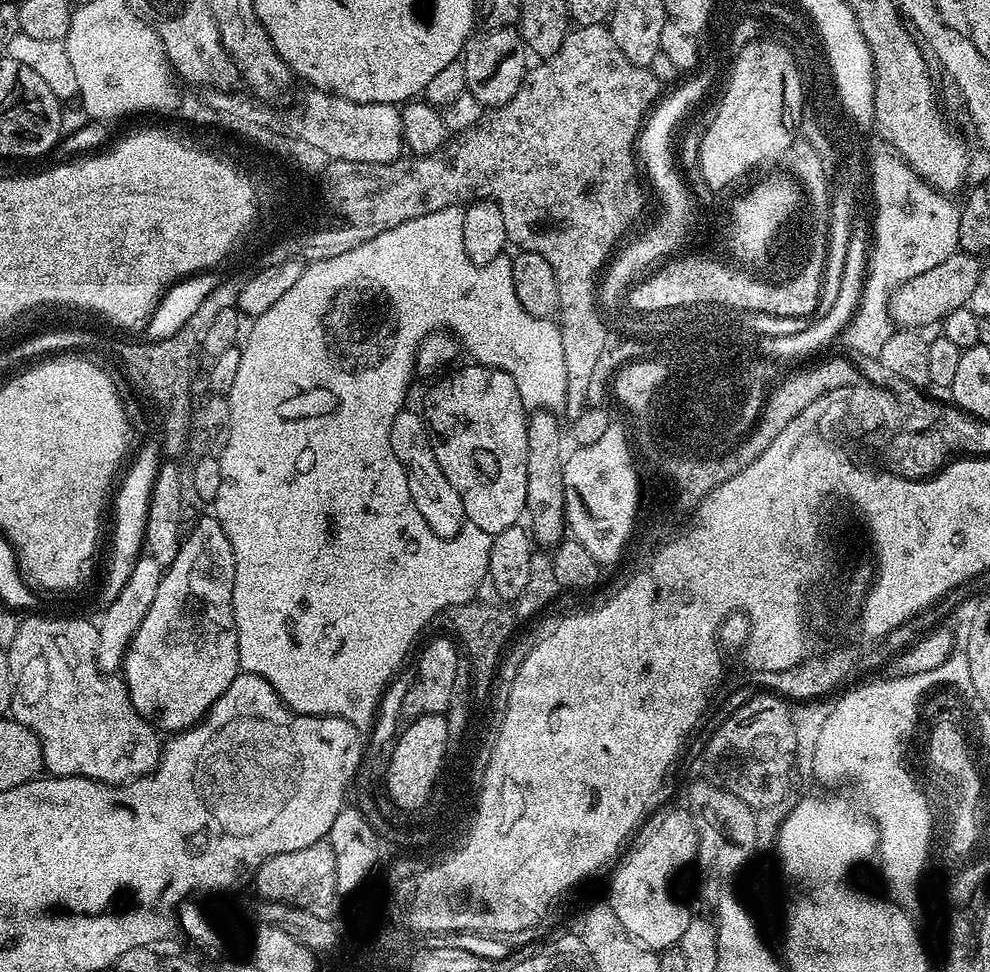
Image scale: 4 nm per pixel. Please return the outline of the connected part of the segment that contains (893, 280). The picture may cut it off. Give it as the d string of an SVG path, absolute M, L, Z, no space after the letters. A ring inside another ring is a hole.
M883 150L870 160L872 173L875 175L876 190L871 195L871 207L876 210L876 221L870 224L870 255L868 258L868 277L864 280L864 290L860 293L860 305L852 315L851 321L855 322L856 328L852 332L843 332L848 335L847 351L857 352L860 356L879 357L886 338L894 330L892 313L888 311L888 301L893 292L901 288L910 278L918 278L918 274L926 274L926 270L934 270L938 262L946 262L960 247L958 238L958 222L960 221L959 203L955 204L951 195L939 192L919 176L905 160Z

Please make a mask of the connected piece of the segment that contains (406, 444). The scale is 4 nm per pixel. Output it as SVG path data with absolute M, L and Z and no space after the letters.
M402 410L390 422L390 446L394 450L394 458L404 464L406 486L410 486L410 498L414 498L414 506L418 506L418 514L426 518L426 526L434 530L442 538L451 540L461 535L460 527L465 527L462 498L458 498L458 490L450 486L446 474L442 474L442 466L434 458L432 438L428 425L419 411Z

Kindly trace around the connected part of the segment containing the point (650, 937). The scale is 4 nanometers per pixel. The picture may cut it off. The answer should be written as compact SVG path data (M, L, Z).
M687 810L672 812L661 818L660 825L652 832L652 839L638 845L629 854L628 862L612 880L610 903L614 914L618 914L618 922L650 948L663 950L679 945L686 931L690 915L676 901L672 883L687 864L689 867L695 861L699 841L692 813Z

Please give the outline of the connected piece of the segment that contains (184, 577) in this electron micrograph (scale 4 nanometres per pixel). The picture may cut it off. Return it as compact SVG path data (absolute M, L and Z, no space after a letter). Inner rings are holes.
M201 515L193 529L181 539L174 562L163 569L158 594L154 594L154 602L150 602L150 610L146 610L146 618L142 618L126 650L122 679L130 698L138 714L149 722L154 721L157 729L165 728L165 733L175 734L191 728L208 713L214 702L218 702L218 698L222 698L222 694L226 694L226 686L230 686L241 671L232 605L235 569L236 552L230 538L226 538L226 530L222 530L215 515Z

